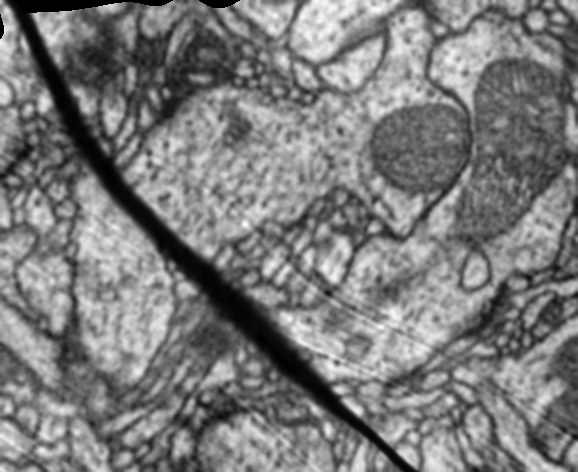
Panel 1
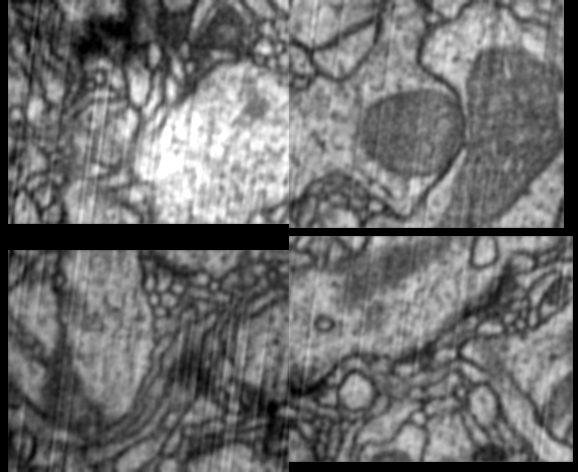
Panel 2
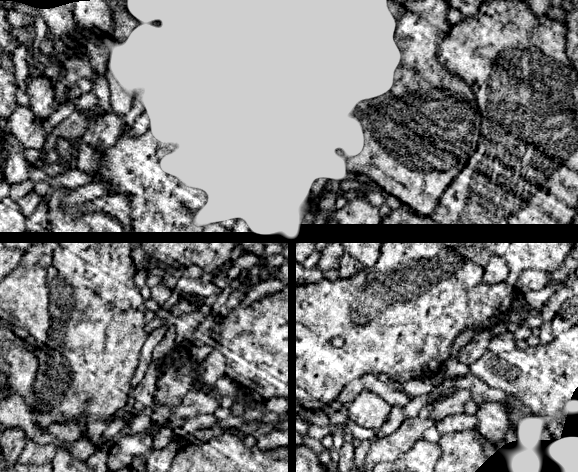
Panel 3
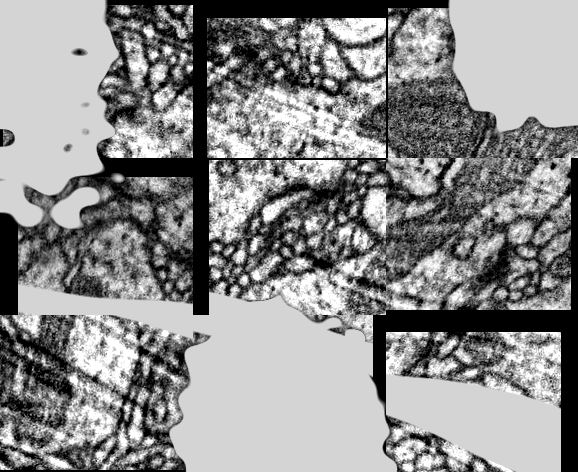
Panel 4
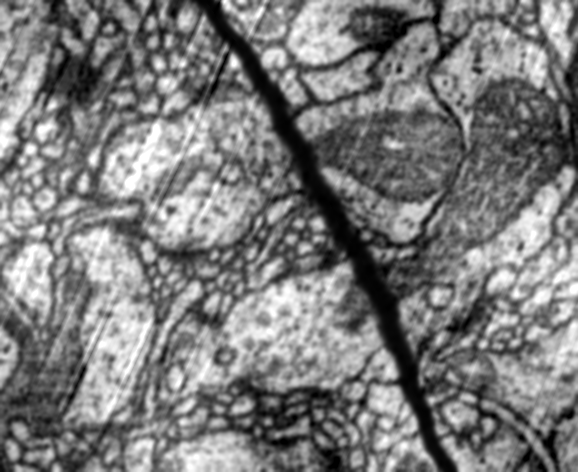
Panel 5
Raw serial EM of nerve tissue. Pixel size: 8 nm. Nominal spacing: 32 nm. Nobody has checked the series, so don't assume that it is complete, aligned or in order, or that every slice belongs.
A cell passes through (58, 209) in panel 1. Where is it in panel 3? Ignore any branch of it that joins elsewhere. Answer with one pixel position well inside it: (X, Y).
(38, 222)

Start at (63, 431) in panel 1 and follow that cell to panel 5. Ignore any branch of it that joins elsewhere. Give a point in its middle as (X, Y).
(40, 457)

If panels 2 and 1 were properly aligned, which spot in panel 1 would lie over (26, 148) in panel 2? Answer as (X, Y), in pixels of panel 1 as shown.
(40, 142)

